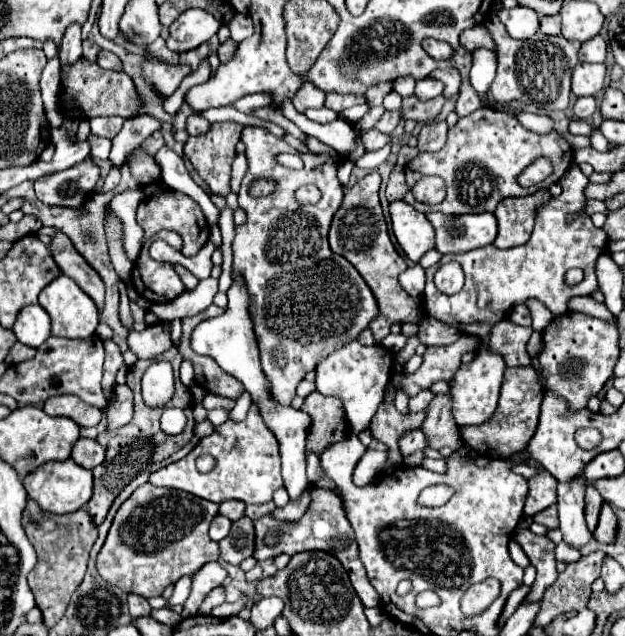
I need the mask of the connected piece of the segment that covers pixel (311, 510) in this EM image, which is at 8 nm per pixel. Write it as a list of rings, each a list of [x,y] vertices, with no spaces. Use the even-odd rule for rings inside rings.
[[[311,488],[310,495],[312,498],[307,512],[303,514],[301,520],[293,522],[293,524],[285,524],[285,522],[277,522],[271,516],[263,516],[259,520],[253,522],[255,526],[255,552],[253,558],[255,560],[265,560],[271,556],[279,556],[279,554],[297,554],[297,552],[311,552],[311,550],[325,550],[333,556],[337,556],[337,560],[343,564],[343,568],[349,572],[351,584],[357,590],[361,602],[369,608],[369,606],[379,606],[379,596],[377,590],[369,584],[367,576],[365,576],[365,568],[361,564],[359,558],[359,548],[353,536],[353,528],[349,526],[349,520],[343,512],[341,499],[331,490],[321,488]]]

